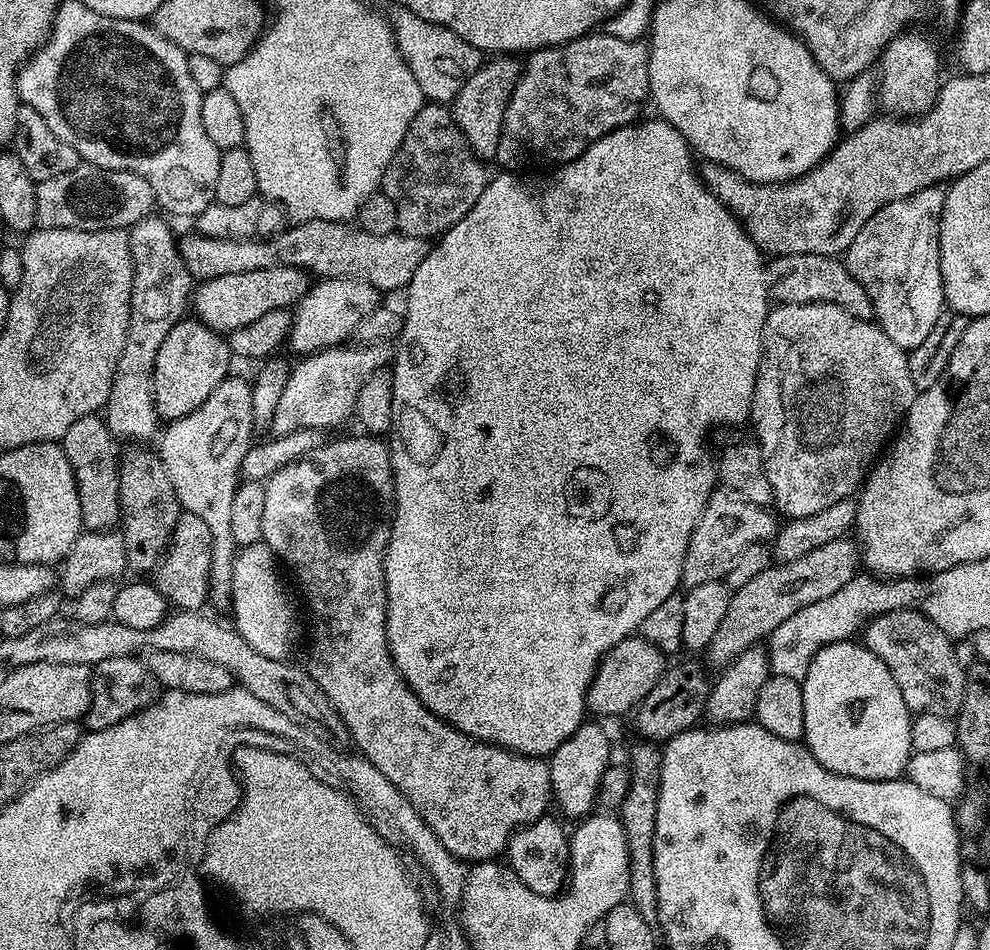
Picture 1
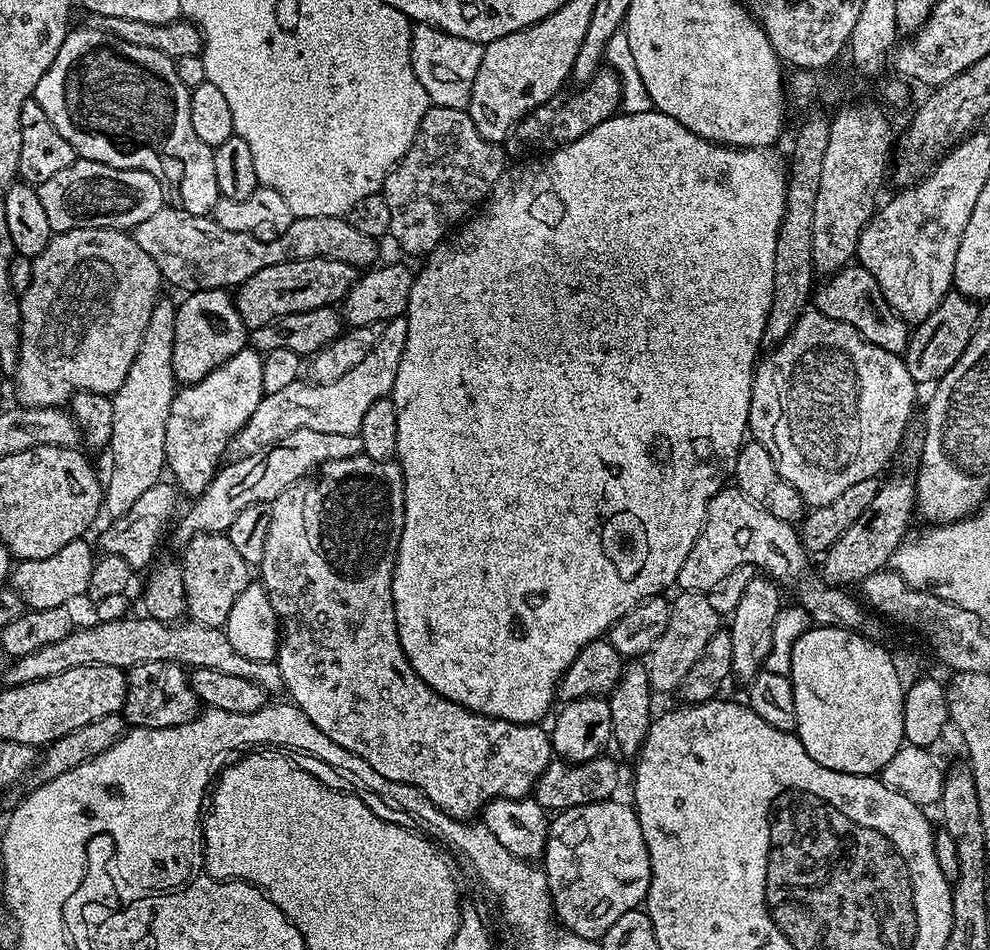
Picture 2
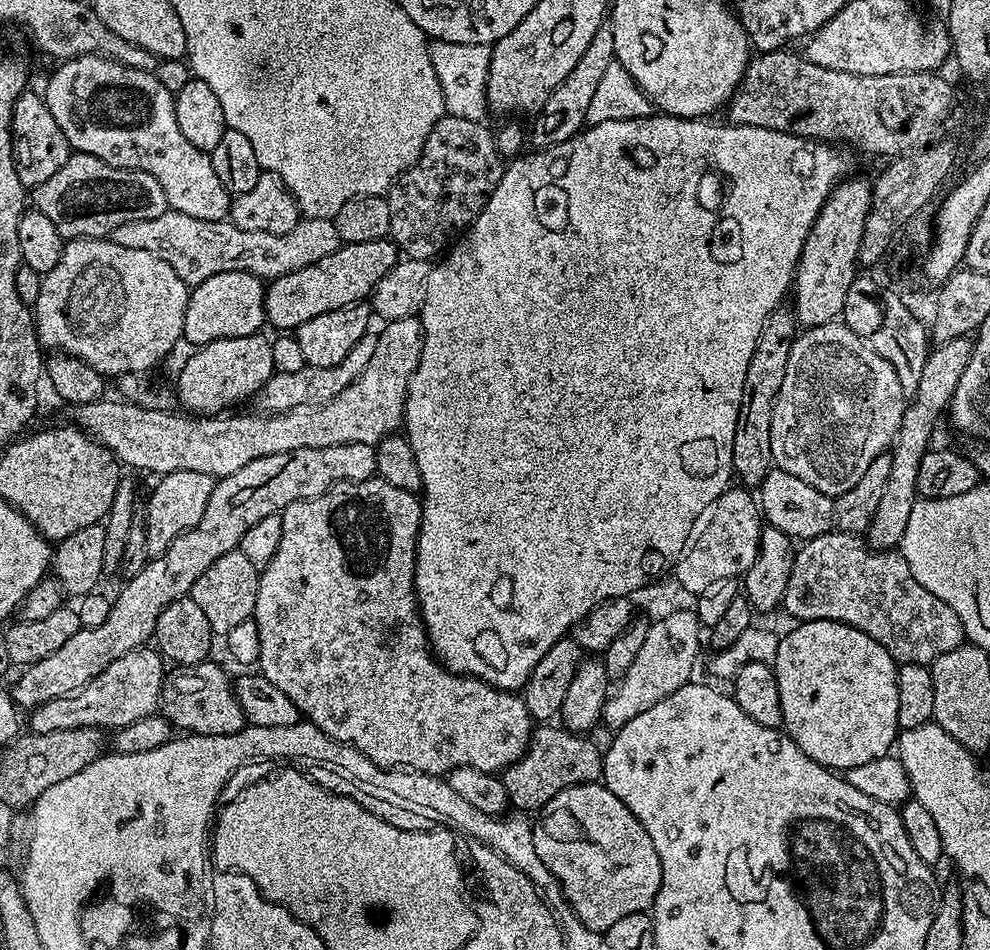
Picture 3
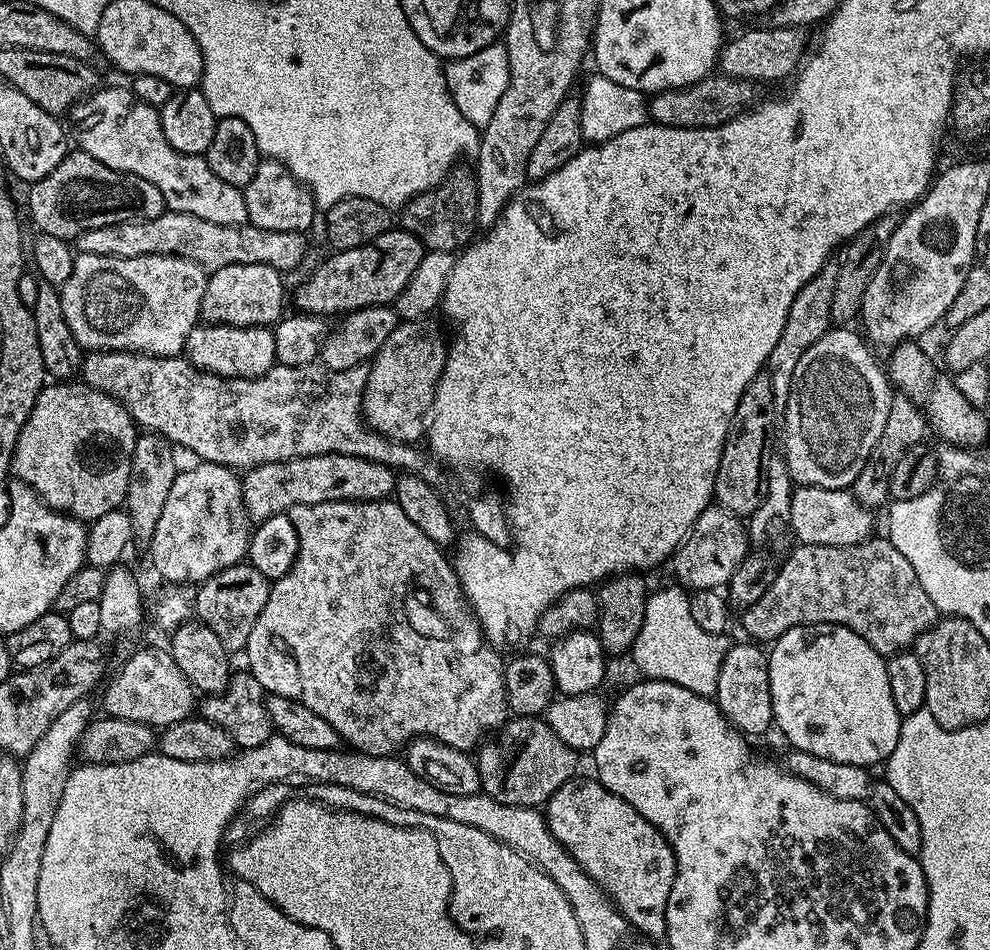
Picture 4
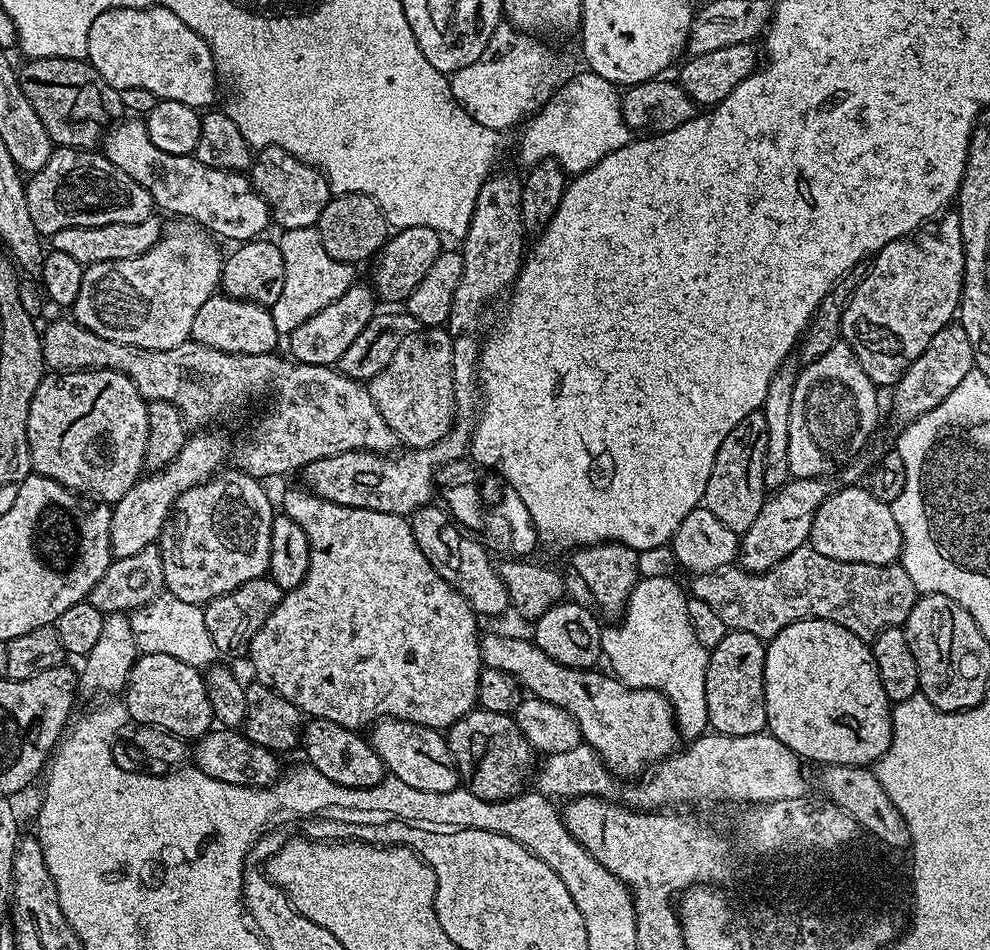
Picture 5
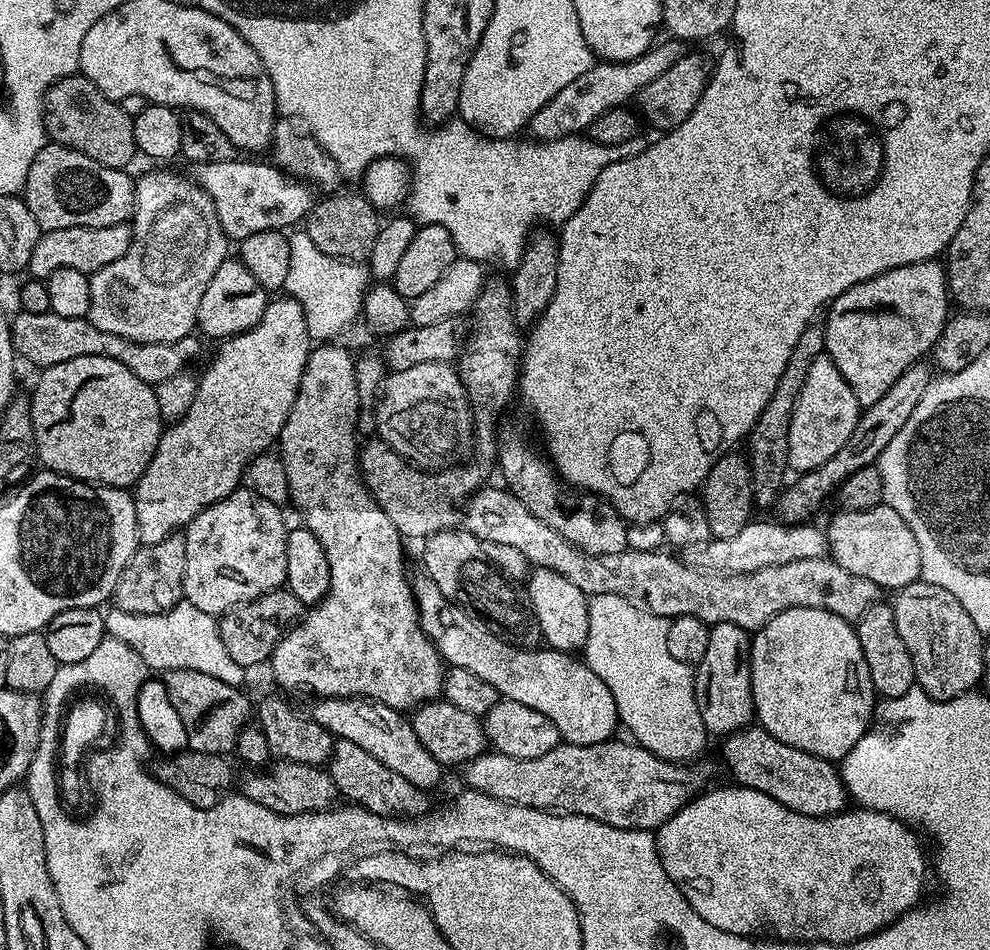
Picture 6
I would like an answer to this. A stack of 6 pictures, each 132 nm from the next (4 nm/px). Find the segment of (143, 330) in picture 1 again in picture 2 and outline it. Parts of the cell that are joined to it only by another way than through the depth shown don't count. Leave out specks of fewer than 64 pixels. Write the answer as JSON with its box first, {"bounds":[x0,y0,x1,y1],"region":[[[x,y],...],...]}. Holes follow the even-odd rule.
{"bounds":[102,298,178,518],"region":[[[167,298],[157,300],[154,310],[150,314],[150,322],[146,322],[146,330],[142,334],[142,342],[138,346],[138,354],[134,354],[134,362],[130,362],[130,370],[126,373],[126,382],[122,382],[122,386],[118,386],[118,390],[111,393],[113,402],[113,434],[110,443],[110,451],[112,450],[112,473],[106,476],[106,483],[102,488],[102,508],[105,513],[109,512],[109,517],[115,518],[126,514],[126,510],[130,510],[130,506],[134,506],[134,502],[138,502],[138,498],[142,498],[142,494],[146,494],[146,490],[155,488],[161,483],[162,477],[165,475],[166,465],[164,463],[164,447],[166,446],[166,418],[170,418],[170,406],[172,399],[176,396],[178,385],[176,383],[176,375],[174,374],[174,366],[172,359],[174,358],[174,322],[176,321],[177,305],[171,304]]]}

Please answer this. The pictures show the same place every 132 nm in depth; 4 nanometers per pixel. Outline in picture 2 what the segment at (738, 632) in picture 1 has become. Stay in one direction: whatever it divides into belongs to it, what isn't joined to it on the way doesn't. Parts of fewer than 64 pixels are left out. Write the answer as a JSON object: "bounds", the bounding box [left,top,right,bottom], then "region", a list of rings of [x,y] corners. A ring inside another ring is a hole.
{"bounds":[823,475,916,586],"region":[[[908,475],[896,476],[888,481],[885,479],[866,514],[862,514],[862,518],[858,518],[858,522],[854,522],[854,526],[850,526],[850,530],[846,530],[846,534],[842,534],[842,538],[838,538],[838,542],[834,542],[834,546],[823,553],[823,583],[828,586],[856,586],[870,574],[885,571],[891,565],[894,550],[898,550],[898,546],[909,535],[908,523],[912,516],[914,520],[915,509],[916,486],[913,477]]]}

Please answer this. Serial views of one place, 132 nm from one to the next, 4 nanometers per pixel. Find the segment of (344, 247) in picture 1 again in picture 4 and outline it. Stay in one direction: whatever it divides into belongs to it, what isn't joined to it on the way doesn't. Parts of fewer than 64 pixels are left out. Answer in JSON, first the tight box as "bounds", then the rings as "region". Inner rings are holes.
{"bounds":[74,210,308,274],"region":[[[165,210],[161,216],[153,220],[135,220],[134,222],[118,222],[114,226],[98,226],[94,230],[86,230],[74,237],[74,248],[77,253],[85,252],[91,256],[113,256],[114,258],[138,258],[139,256],[181,256],[194,262],[209,273],[218,271],[222,266],[238,266],[239,264],[265,264],[274,266],[282,274],[288,274],[291,268],[299,266],[304,258],[308,244],[305,237],[298,232],[279,232],[278,230],[262,230],[250,223],[222,226],[214,222],[206,222],[206,218],[194,218],[194,214],[182,214]]]}

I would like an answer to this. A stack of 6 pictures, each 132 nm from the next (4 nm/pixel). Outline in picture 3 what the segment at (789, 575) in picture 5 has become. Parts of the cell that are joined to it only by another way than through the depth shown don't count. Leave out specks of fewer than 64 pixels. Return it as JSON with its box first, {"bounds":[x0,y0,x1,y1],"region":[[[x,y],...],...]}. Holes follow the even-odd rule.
{"bounds":[782,530,966,665],"region":[[[833,530],[812,540],[803,541],[796,548],[782,608],[796,622],[833,620],[846,626],[854,626],[854,630],[870,634],[870,638],[874,638],[878,646],[885,648],[896,659],[897,665],[931,665],[933,660],[960,647],[966,640],[958,614],[954,614],[954,610],[950,610],[950,606],[946,606],[942,598],[934,598],[934,594],[930,594],[930,590],[926,590],[926,586],[922,586],[918,578],[910,574],[910,566],[899,551],[870,550],[867,543],[854,532]]]}

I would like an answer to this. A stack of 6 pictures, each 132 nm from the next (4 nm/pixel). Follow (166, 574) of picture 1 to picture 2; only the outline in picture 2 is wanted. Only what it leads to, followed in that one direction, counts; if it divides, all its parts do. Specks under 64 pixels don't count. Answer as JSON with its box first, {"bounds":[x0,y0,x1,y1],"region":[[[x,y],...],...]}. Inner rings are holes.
{"bounds":[182,532,250,628],"region":[[[199,532],[194,538],[190,538],[188,544],[183,545],[184,560],[182,567],[184,569],[184,585],[186,586],[186,606],[188,607],[187,615],[196,624],[202,626],[214,626],[223,628],[226,618],[230,618],[230,610],[234,610],[234,601],[242,590],[250,583],[250,565],[234,550],[234,545],[230,543],[228,535],[222,532]]]}

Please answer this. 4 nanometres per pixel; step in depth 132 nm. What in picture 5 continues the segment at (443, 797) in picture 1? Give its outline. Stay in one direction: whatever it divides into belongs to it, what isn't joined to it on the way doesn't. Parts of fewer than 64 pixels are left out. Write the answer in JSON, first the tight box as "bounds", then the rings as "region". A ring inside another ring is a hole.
{"bounds":[247,486,482,730],"region":[[[303,486],[292,488],[285,494],[282,512],[283,515],[294,518],[298,526],[302,526],[306,542],[310,542],[310,566],[306,570],[306,578],[294,590],[284,593],[270,618],[262,622],[262,630],[254,634],[251,644],[248,645],[247,655],[252,656],[252,668],[256,671],[255,679],[282,694],[282,698],[286,698],[295,708],[299,708],[305,717],[338,722],[338,726],[357,730],[367,729],[377,720],[389,718],[418,722],[427,728],[447,730],[454,722],[458,722],[458,718],[473,711],[478,704],[478,682],[482,667],[481,633],[476,632],[478,617],[475,610],[466,602],[464,595],[454,590],[454,586],[450,586],[450,582],[446,582],[446,578],[442,578],[442,574],[438,574],[438,570],[430,566],[426,554],[418,550],[418,542],[414,542],[411,523],[402,516],[335,504]]]}

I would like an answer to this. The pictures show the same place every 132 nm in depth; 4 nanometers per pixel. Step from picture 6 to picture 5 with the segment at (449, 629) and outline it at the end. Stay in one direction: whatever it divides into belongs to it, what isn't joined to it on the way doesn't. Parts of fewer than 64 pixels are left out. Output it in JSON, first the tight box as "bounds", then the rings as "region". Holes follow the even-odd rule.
{"bounds":[480,632,682,778],"region":[[[496,632],[489,636],[481,635],[480,658],[483,667],[497,668],[515,677],[525,693],[546,702],[554,702],[554,706],[562,706],[562,710],[574,716],[580,727],[583,743],[589,744],[603,758],[604,765],[618,778],[634,778],[647,773],[681,747],[682,737],[676,726],[676,712],[662,692],[654,692],[649,688],[628,688],[611,674],[603,676],[600,670],[562,666],[554,662],[554,658],[550,658],[550,654],[543,652],[531,639],[519,640],[516,636],[499,636]]]}

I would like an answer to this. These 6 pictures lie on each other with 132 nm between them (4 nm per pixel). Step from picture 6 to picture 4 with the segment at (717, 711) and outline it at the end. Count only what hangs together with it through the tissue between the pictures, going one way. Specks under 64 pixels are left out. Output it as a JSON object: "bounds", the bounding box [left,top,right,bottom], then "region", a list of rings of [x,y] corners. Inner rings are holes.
{"bounds":[715,643,773,737],"region":[[[733,643],[728,649],[722,662],[722,670],[718,670],[718,686],[716,687],[715,702],[722,710],[724,717],[732,723],[737,732],[743,732],[745,737],[760,736],[769,727],[773,727],[772,695],[770,694],[770,670],[768,669],[768,652],[759,643]]]}

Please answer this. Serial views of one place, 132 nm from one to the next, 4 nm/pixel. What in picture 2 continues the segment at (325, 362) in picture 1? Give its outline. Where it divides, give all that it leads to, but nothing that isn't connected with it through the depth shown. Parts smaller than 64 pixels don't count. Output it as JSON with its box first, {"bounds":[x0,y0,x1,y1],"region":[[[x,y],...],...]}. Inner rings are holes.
{"bounds":[226,316,408,461],"region":[[[399,316],[384,324],[382,334],[374,350],[349,370],[329,384],[315,382],[297,382],[277,392],[269,392],[258,402],[258,410],[250,414],[246,426],[238,430],[238,434],[230,442],[226,453],[229,461],[250,458],[254,454],[264,452],[272,444],[277,444],[286,434],[294,434],[294,430],[322,430],[322,434],[357,434],[362,426],[362,418],[366,418],[366,410],[374,406],[374,402],[391,397],[394,378],[398,378],[398,366],[402,362],[402,350],[406,350],[406,330],[408,322]]]}

